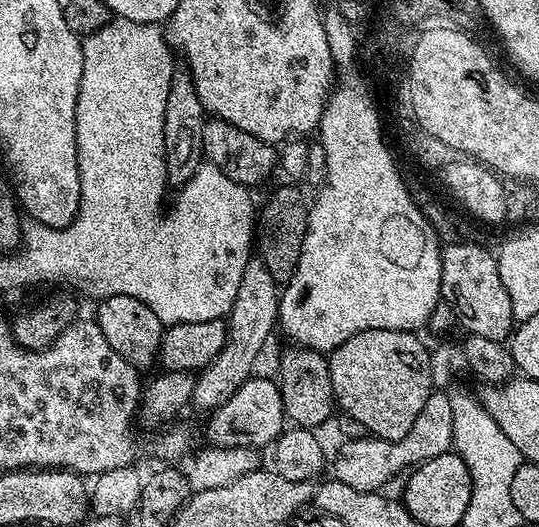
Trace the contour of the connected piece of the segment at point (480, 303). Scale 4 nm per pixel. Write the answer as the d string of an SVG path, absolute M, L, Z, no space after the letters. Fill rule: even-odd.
M451 243L441 252L441 298L455 309L458 324L470 335L505 341L512 336L515 320L508 289L499 277L496 254L481 243Z

